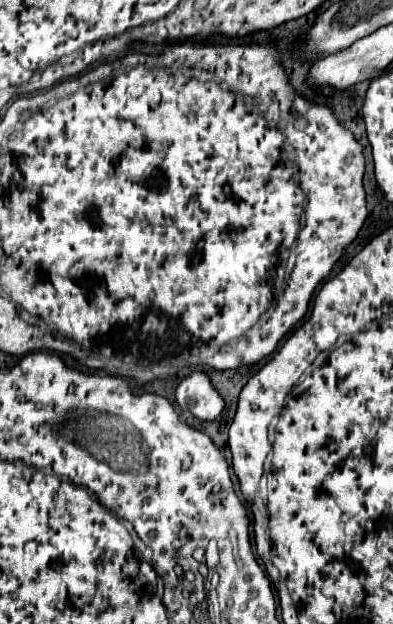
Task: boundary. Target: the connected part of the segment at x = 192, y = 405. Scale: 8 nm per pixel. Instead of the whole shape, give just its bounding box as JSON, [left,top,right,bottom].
[176,371,226,421]

